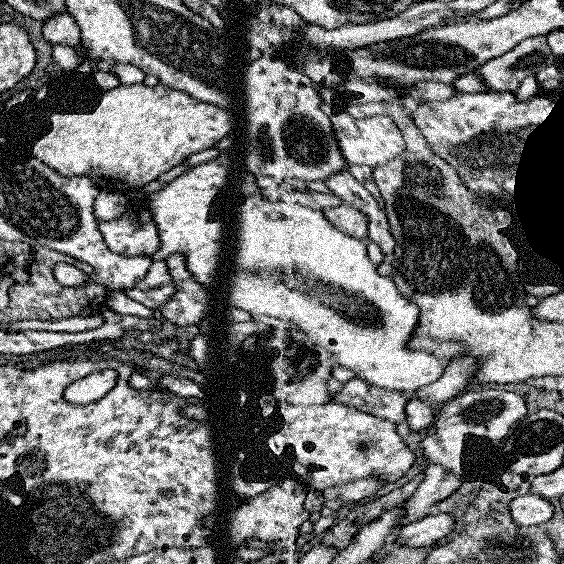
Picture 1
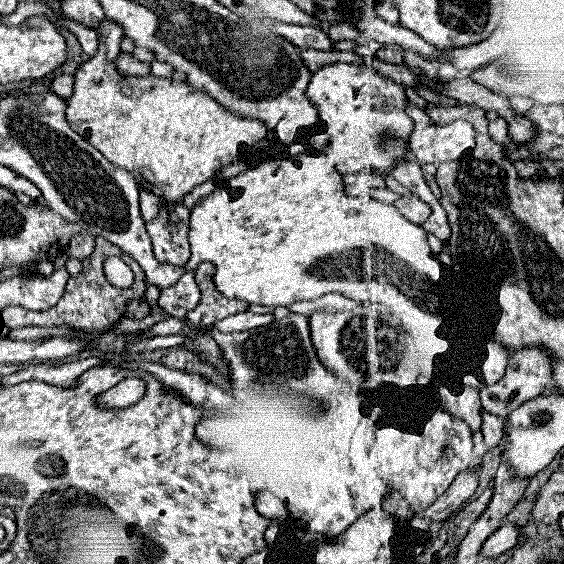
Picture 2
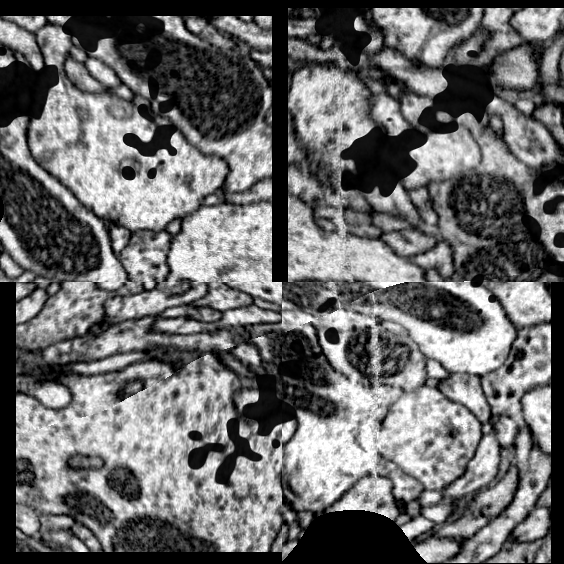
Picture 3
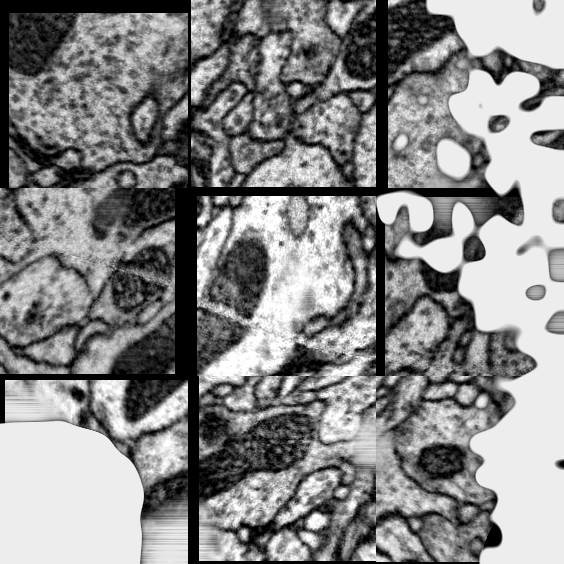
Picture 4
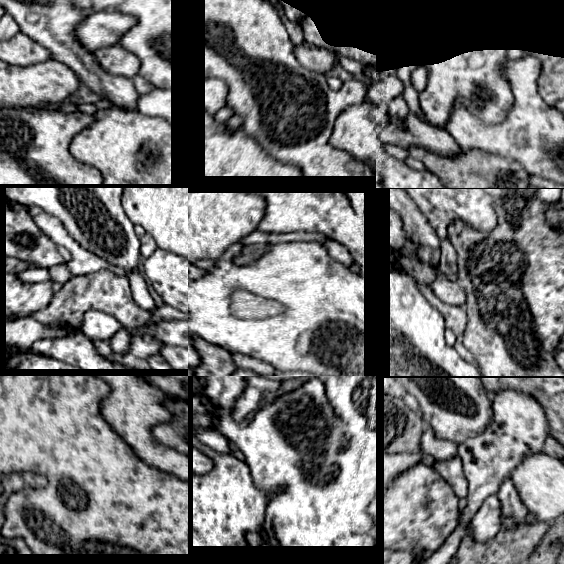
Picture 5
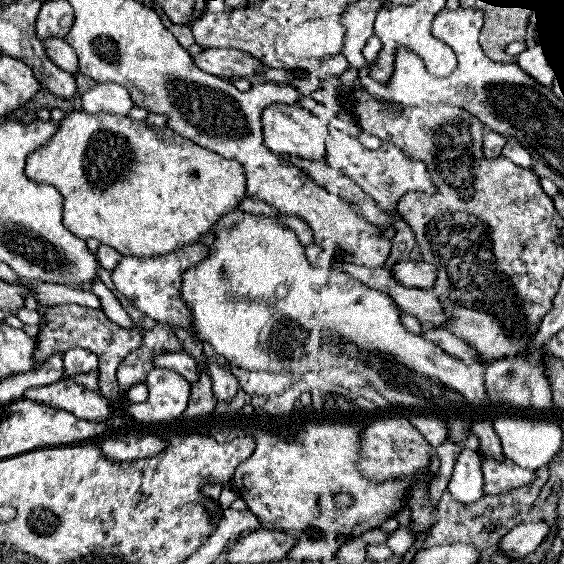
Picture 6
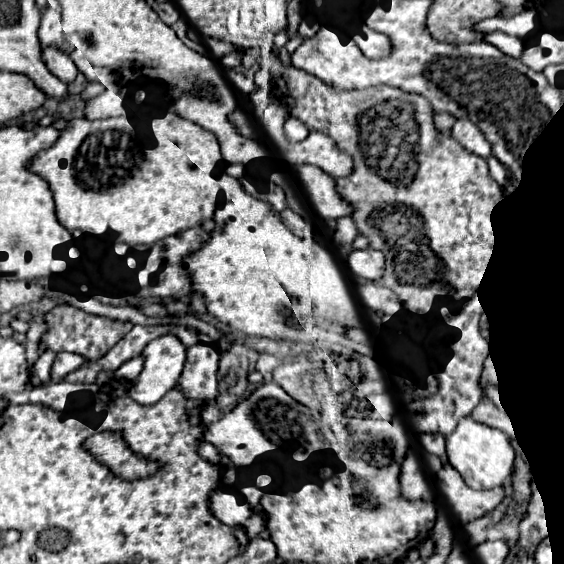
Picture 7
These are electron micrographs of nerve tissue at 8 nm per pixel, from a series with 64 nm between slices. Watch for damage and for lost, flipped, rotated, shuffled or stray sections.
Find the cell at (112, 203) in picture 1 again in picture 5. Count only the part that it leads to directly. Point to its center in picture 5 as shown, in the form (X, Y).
(149, 244)

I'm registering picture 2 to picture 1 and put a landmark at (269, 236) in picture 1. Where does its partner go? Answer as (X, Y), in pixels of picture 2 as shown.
(350, 230)

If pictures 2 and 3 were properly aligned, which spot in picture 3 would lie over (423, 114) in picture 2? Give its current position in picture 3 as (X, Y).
(406, 122)

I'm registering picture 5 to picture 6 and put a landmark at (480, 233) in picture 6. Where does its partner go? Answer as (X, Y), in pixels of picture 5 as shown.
(515, 264)

